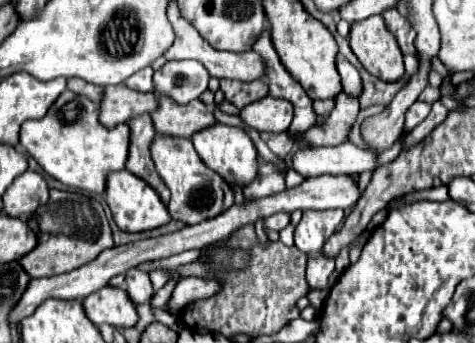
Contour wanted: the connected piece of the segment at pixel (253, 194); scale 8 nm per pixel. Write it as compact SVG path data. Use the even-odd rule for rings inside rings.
M262 163L260 165L260 173L258 173L258 181L244 189L244 197L246 199L258 199L258 197L280 193L282 189L286 189L286 185L284 185L284 173L280 173L270 163Z

